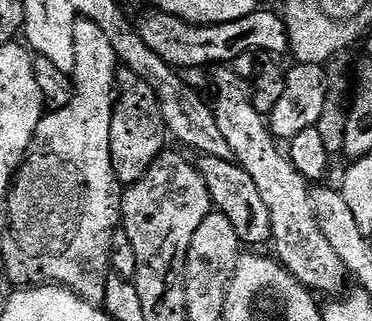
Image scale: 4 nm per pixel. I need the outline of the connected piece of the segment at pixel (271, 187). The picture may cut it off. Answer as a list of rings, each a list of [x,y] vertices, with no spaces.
[[[217,68],[212,74],[212,109],[217,115],[224,139],[231,144],[237,165],[245,169],[247,176],[255,180],[259,192],[263,192],[263,200],[271,212],[277,261],[287,267],[308,290],[318,295],[340,295],[340,290],[345,286],[347,271],[335,248],[331,248],[331,240],[327,240],[323,234],[317,219],[317,209],[313,207],[311,183],[293,167],[288,153],[282,147],[281,150],[277,147],[280,146],[278,139],[274,138],[266,115],[255,108],[249,82],[243,80],[243,76],[239,76],[232,68]]]

